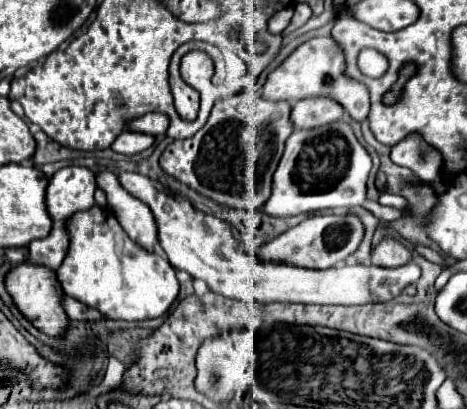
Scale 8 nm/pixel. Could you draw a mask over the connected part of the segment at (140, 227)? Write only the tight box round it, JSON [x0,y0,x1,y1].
[95,171,157,251]

